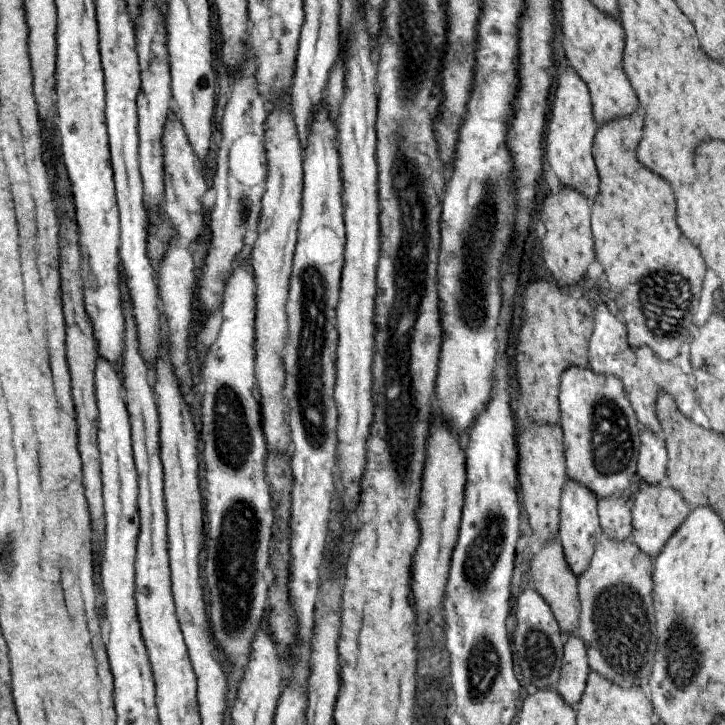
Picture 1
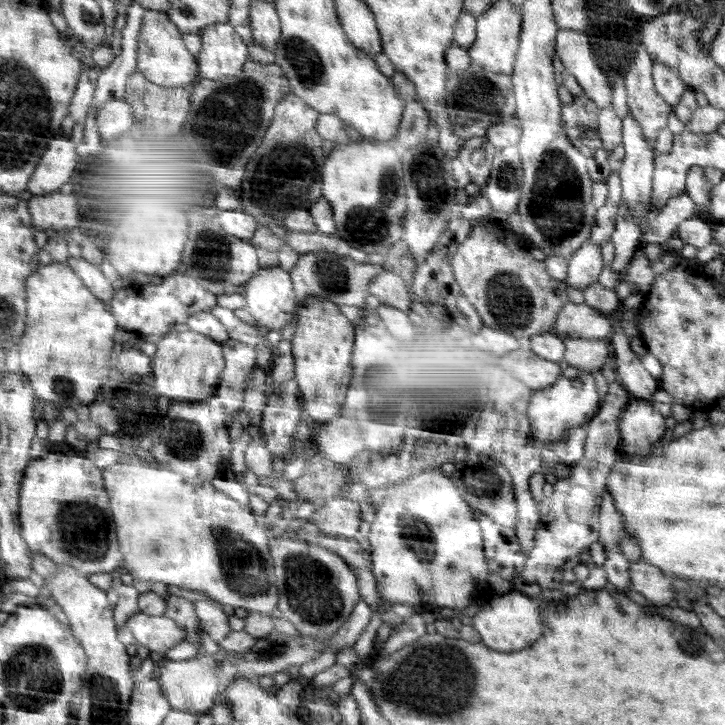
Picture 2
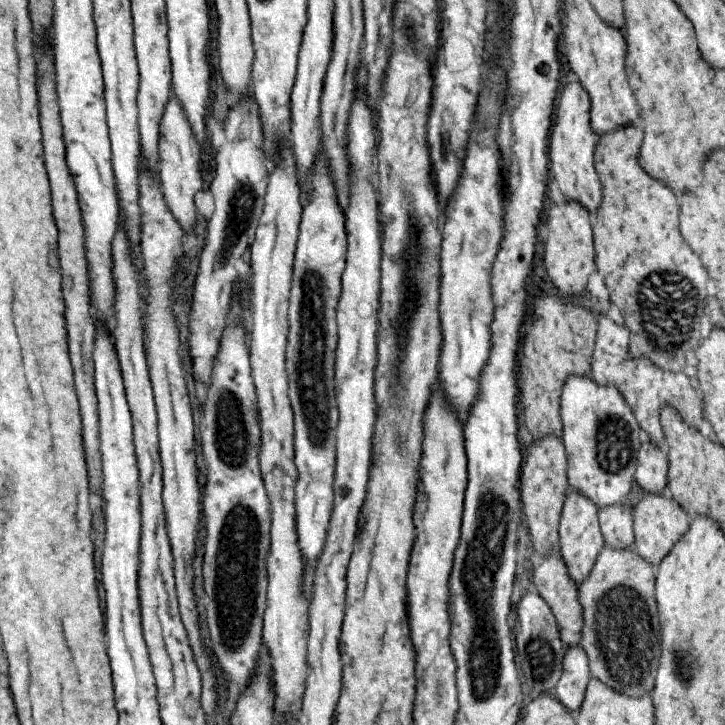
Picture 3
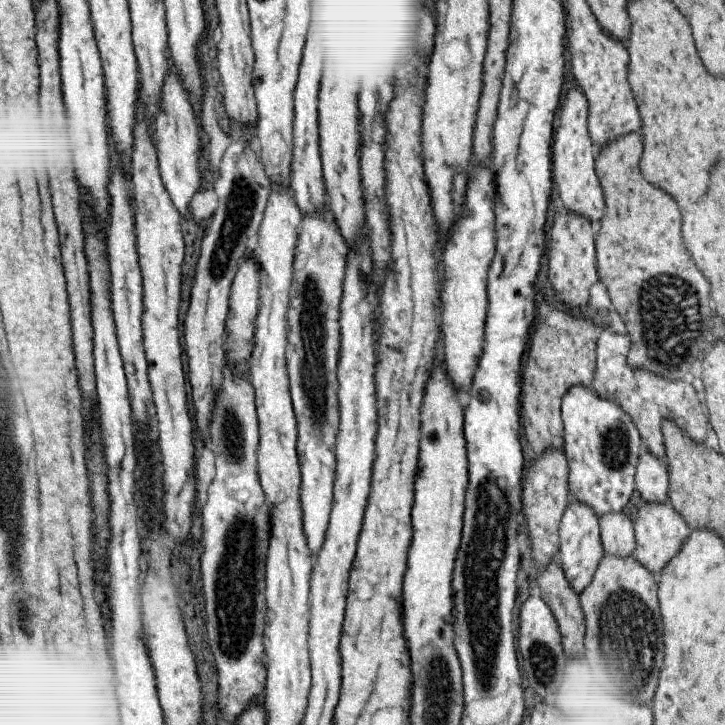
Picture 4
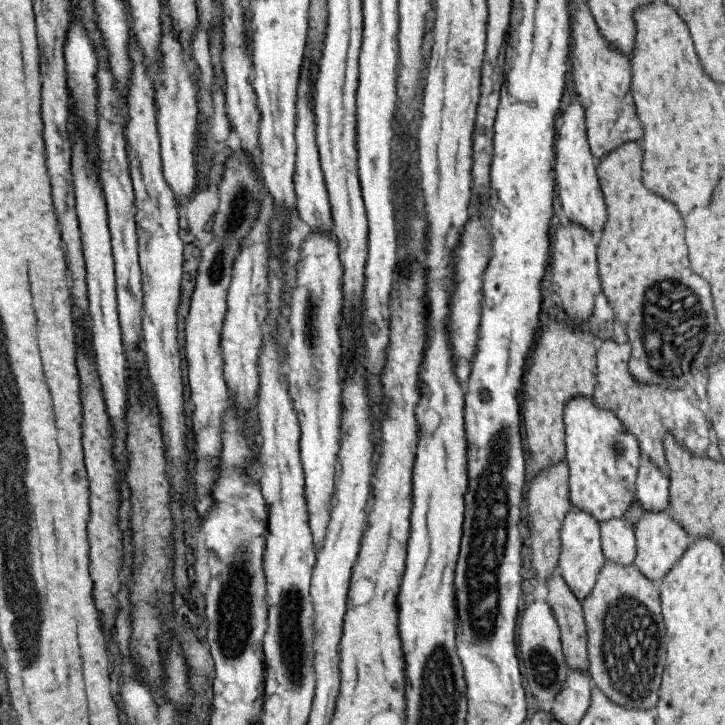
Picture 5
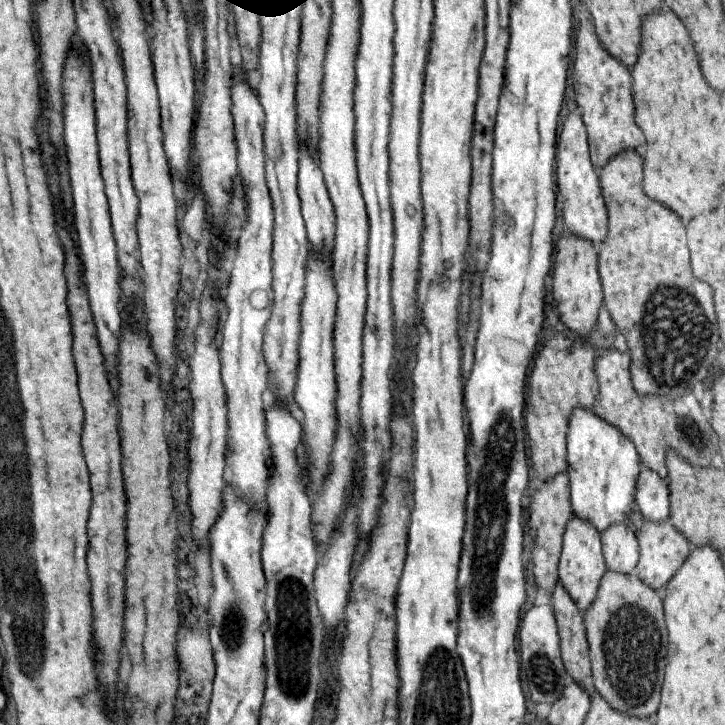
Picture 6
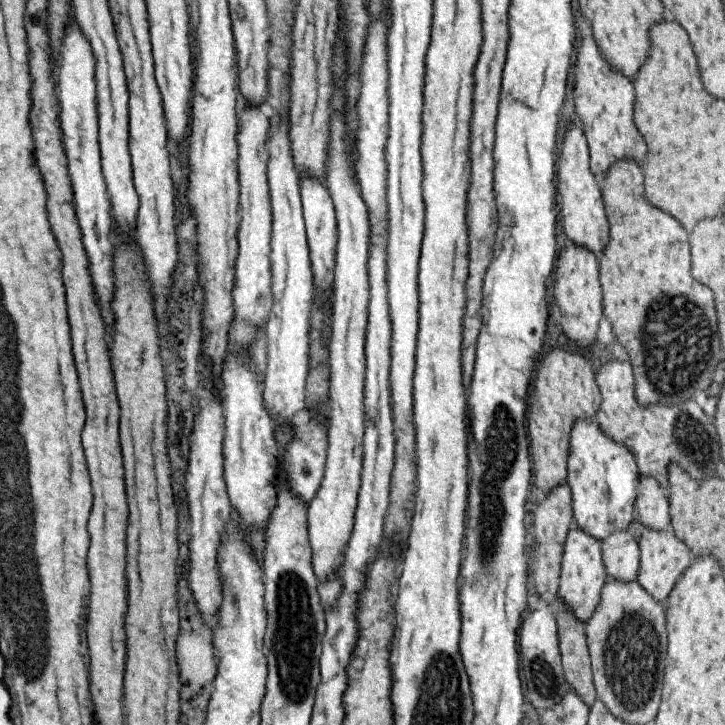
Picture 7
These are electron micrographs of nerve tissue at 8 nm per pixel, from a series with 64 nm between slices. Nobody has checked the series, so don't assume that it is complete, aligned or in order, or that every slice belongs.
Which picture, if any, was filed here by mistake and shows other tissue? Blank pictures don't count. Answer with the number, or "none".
2

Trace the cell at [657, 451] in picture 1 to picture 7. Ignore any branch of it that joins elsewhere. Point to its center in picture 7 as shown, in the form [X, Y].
[652, 505]

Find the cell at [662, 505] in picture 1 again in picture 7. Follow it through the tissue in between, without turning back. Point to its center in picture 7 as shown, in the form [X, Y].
[662, 558]

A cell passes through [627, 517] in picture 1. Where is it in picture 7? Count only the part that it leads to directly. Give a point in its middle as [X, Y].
[620, 552]

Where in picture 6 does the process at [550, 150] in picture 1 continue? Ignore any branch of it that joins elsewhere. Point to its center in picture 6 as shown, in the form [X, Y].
[584, 212]

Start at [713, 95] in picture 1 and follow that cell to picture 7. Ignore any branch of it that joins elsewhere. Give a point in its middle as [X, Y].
[691, 165]

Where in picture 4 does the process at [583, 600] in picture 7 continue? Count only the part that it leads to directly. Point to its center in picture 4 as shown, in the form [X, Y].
[580, 548]

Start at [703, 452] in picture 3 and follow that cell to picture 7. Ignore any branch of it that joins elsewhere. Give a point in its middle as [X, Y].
[708, 516]

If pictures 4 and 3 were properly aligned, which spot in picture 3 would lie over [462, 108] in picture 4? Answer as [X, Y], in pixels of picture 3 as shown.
[462, 108]

